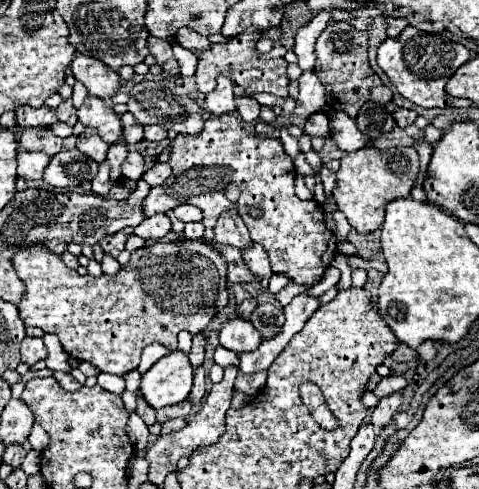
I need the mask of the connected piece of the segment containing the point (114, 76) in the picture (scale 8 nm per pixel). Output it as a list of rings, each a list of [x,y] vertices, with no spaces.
[[[76,54],[74,62],[72,62],[72,72],[74,72],[74,78],[78,82],[82,82],[92,96],[112,98],[122,86],[118,72],[104,66],[104,62],[96,60],[92,56]]]

